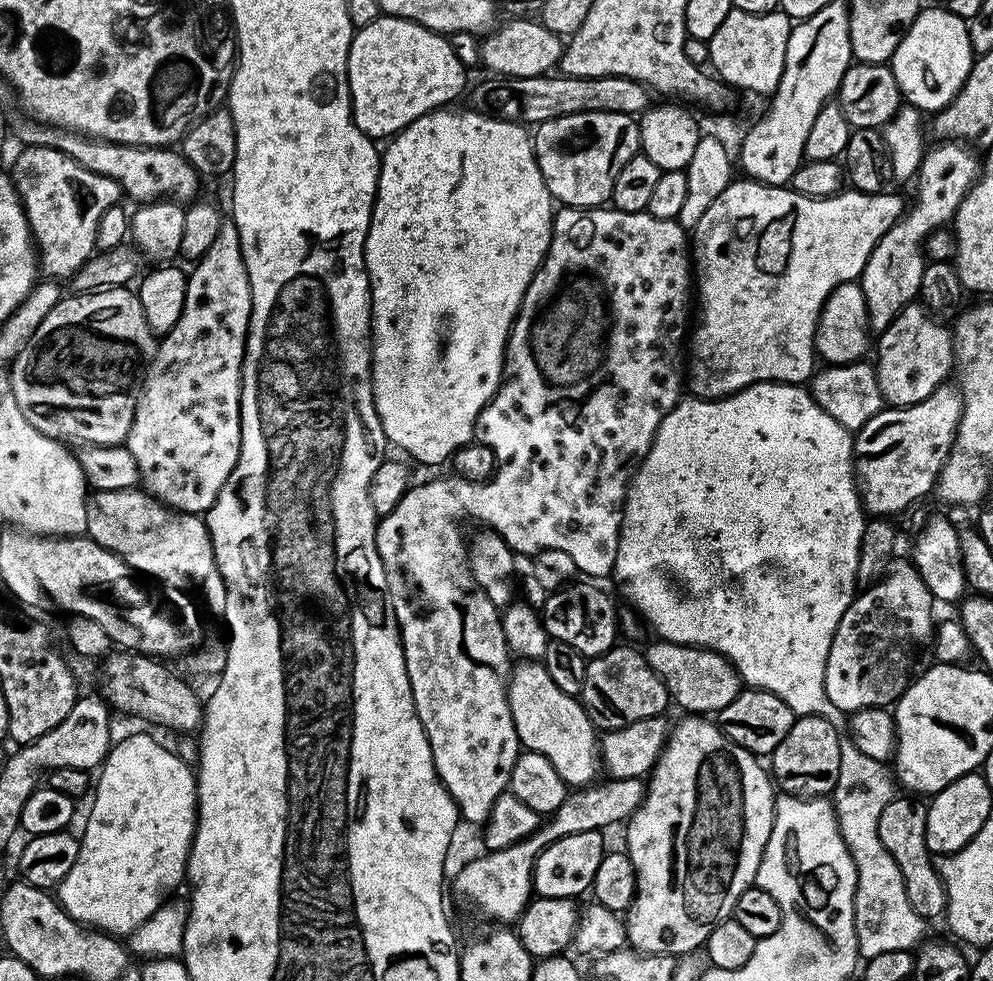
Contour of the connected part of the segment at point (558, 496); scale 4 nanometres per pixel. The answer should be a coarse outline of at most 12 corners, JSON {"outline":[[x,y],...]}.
{"outline":[[561,207],[480,411],[491,479],[376,525],[436,773],[522,745],[463,520],[613,575],[686,392],[679,219]]}

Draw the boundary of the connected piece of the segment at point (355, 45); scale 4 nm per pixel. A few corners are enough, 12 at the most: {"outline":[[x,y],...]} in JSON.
{"outline":[[382,14],[348,51],[352,117],[391,138],[465,91],[448,36]]}

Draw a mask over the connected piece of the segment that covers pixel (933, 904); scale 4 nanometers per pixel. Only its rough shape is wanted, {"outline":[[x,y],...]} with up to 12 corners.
{"outline":[[893,797],[878,836],[902,871],[914,912],[947,911],[926,846],[927,809]]}

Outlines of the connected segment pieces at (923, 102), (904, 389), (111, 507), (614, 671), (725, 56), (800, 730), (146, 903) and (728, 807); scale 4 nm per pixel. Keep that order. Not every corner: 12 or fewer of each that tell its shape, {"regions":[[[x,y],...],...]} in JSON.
{"regions":[[[925,7],[890,67],[901,97],[935,114],[974,63],[968,21]],[[913,302],[879,337],[889,405],[949,379],[954,336]],[[139,487],[103,493],[119,547],[162,582],[218,568],[207,519]],[[643,651],[587,661],[578,699],[592,725],[664,716],[666,686]],[[732,7],[706,41],[728,87],[767,97],[792,17]],[[801,716],[770,757],[783,795],[834,790],[842,737]],[[137,734],[111,745],[73,920],[138,930],[188,871],[196,777]],[[671,725],[626,821],[637,952],[703,949],[755,885],[765,765]]]}

